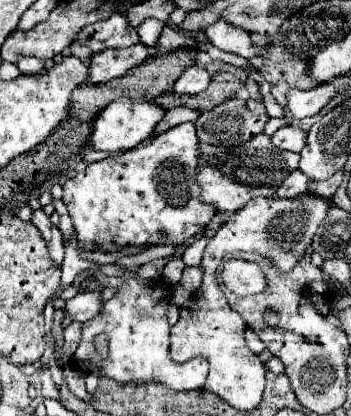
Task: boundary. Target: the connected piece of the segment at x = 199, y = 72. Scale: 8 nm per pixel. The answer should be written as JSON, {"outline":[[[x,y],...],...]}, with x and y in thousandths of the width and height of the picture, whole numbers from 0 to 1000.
{"outline":[[[541,159],[536,168],[519,173],[490,216],[507,226],[564,226],[587,216],[593,202],[598,202],[598,178],[575,159]]]}

